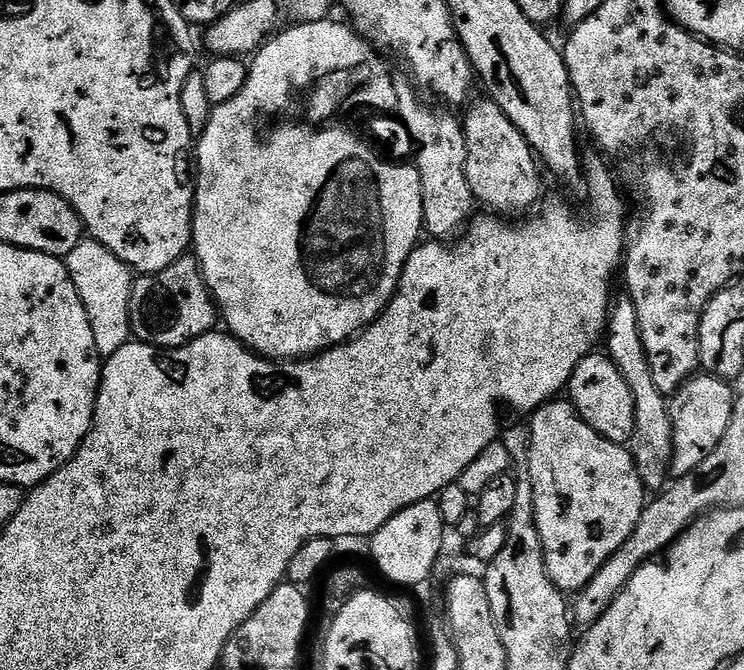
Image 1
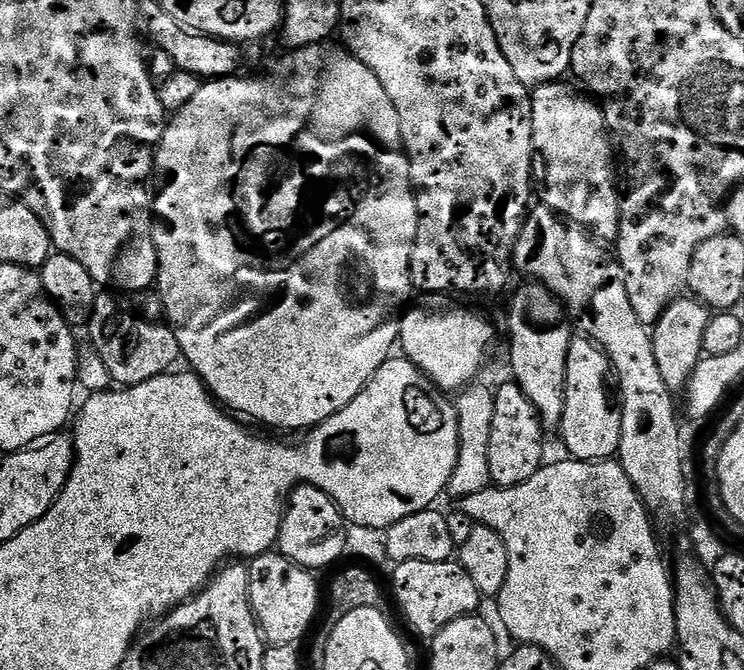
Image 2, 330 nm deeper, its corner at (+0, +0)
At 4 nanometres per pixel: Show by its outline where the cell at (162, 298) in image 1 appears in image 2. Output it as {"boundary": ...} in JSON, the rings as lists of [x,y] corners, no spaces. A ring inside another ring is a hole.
{"boundary":[[[156,294],[97,295],[92,318],[86,325],[87,339],[98,350],[106,370],[120,386],[141,384],[173,371],[182,357],[178,338],[164,315],[164,305]],[[152,295],[152,296],[148,296]]]}

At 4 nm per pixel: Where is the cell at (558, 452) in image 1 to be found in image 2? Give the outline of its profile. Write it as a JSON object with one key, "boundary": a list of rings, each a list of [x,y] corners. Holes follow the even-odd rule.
{"boundary":[[[524,282],[512,296],[508,330],[512,338],[508,348],[512,355],[511,379],[534,402],[545,429],[559,429],[566,402],[566,358],[574,339],[574,328],[562,301],[546,285]]]}

